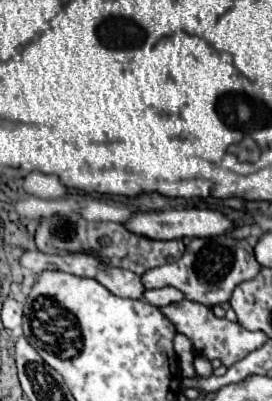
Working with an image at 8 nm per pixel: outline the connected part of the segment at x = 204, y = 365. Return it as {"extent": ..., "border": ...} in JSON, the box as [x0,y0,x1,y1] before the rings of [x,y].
{"extent":[192,355,212,377],"border":[[[196,355],[192,363],[194,363],[194,369],[196,369],[196,373],[198,373],[198,375],[202,375],[202,377],[212,375],[212,365],[210,365],[210,361],[208,361],[208,359],[204,359],[202,355]]]}

